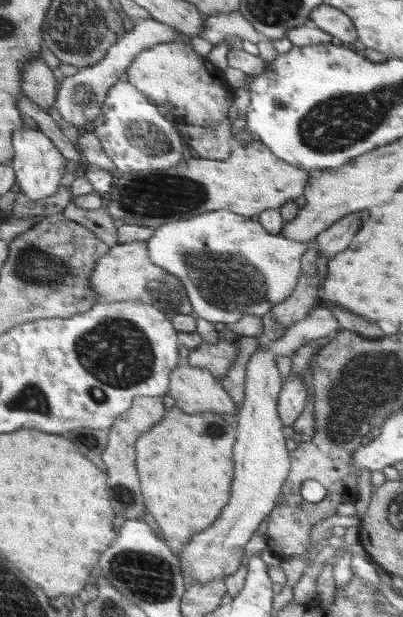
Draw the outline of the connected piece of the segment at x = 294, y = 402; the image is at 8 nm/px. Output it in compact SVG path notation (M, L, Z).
M291 371L284 378L284 387L279 399L279 417L290 427L294 427L294 421L299 418L308 399L308 388L304 383L306 381L302 376L296 376Z

